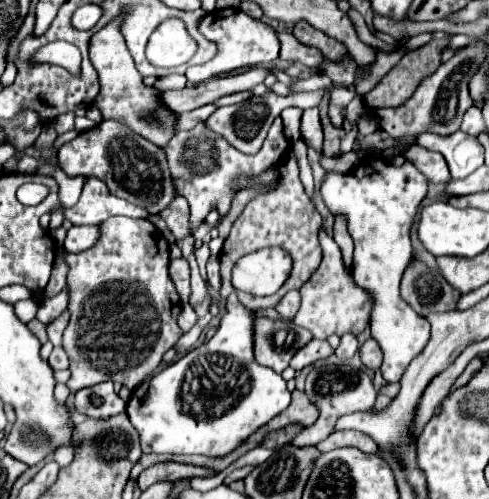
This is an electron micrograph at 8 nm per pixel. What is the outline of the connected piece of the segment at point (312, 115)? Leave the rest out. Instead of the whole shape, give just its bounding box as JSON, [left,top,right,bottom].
[300,108,322,150]

